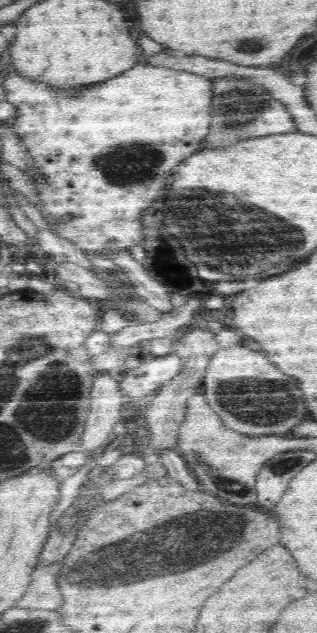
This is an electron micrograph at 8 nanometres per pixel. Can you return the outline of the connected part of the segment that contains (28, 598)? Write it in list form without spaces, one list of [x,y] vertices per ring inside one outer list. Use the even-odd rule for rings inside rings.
[[[62,562],[37,565],[32,573],[29,588],[18,601],[20,608],[56,610],[62,604],[56,578],[59,578]]]

